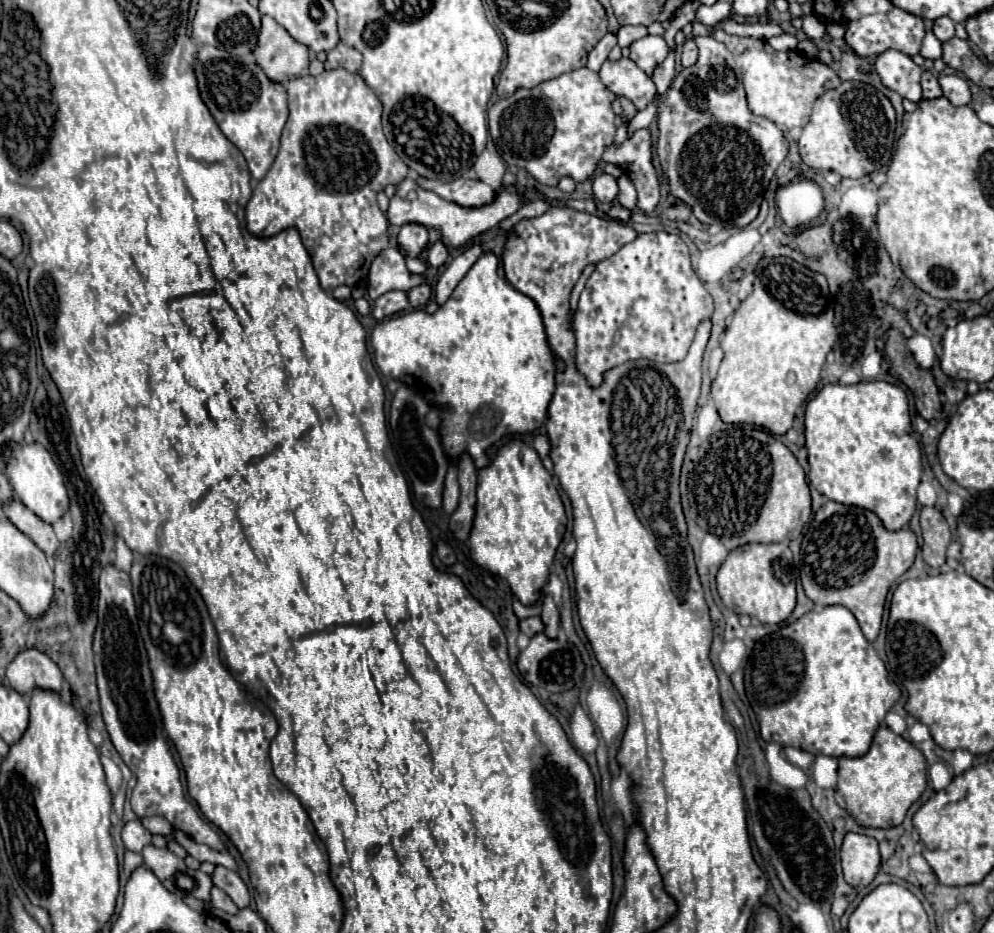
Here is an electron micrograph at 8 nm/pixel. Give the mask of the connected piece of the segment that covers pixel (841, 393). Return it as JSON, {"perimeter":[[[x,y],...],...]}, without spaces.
{"perimeter":[[[861,381],[857,385],[827,383],[817,397],[807,403],[805,411],[805,447],[809,451],[809,481],[825,497],[873,511],[889,531],[899,531],[909,523],[917,509],[917,485],[923,463],[921,449],[911,431],[907,395],[897,385],[885,381]]]}

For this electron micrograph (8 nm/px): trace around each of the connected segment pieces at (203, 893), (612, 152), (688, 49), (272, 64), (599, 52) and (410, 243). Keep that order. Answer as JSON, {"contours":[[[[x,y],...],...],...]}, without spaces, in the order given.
{"contours":[[[[191,871],[191,877],[195,881],[195,887],[193,887],[193,897],[201,899],[201,901],[209,901],[209,891],[213,887],[211,883],[211,877],[201,873],[201,871]]],[[[647,129],[637,131],[621,147],[615,149],[615,145],[611,145],[603,153],[605,163],[619,165],[623,169],[623,173],[633,181],[633,185],[639,193],[637,207],[645,213],[653,213],[653,209],[659,203],[659,179],[657,179],[657,171],[651,163],[651,157],[653,157],[651,135]]],[[[689,37],[681,47],[681,65],[691,67],[695,61],[697,61],[697,45],[695,45],[693,37]]],[[[269,15],[261,17],[261,33],[257,35],[253,57],[273,83],[285,83],[309,73],[307,47],[289,37],[289,33]]],[[[607,33],[607,35],[605,35],[605,37],[603,37],[595,47],[593,47],[593,51],[589,53],[587,67],[589,67],[591,71],[599,71],[601,65],[605,63],[605,59],[607,59],[609,51],[615,47],[615,43],[617,43],[615,35],[613,35],[613,33]]],[[[405,223],[399,229],[397,235],[397,243],[409,253],[409,257],[417,257],[421,253],[421,249],[427,245],[427,227],[425,225],[417,225],[417,223]]]]}

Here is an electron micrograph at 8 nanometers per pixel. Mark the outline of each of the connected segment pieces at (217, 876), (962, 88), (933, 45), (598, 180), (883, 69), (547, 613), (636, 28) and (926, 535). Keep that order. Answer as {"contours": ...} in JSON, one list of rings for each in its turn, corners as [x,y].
{"contours":[[[[217,865],[211,877],[213,877],[213,883],[215,883],[219,889],[223,889],[223,891],[233,899],[233,903],[235,903],[239,909],[249,907],[249,891],[247,891],[247,885],[241,881],[241,877],[239,877],[235,871]]],[[[941,75],[939,85],[943,89],[943,95],[953,105],[967,105],[971,101],[971,91],[969,91],[969,85],[963,77],[959,77],[959,75]]],[[[929,31],[923,39],[923,45],[921,45],[921,55],[925,59],[939,59],[941,57],[941,41],[937,41],[937,37]]],[[[607,173],[597,175],[593,179],[593,195],[601,203],[611,203],[617,197],[617,179]]],[[[885,51],[877,55],[875,69],[885,87],[897,91],[901,97],[909,101],[921,101],[921,67],[913,63],[913,59],[901,51]]],[[[549,593],[543,599],[541,619],[543,619],[543,625],[545,625],[545,635],[555,639],[557,637],[557,627],[559,627],[559,609],[557,609],[553,597],[549,597]]],[[[627,25],[627,27],[621,27],[619,33],[617,33],[617,39],[619,39],[619,47],[629,47],[633,41],[641,39],[647,35],[647,27],[645,25]]],[[[923,507],[921,509],[921,531],[923,531],[923,559],[931,567],[939,569],[945,563],[945,551],[947,545],[951,543],[951,531],[941,515],[939,509],[935,507]]]]}

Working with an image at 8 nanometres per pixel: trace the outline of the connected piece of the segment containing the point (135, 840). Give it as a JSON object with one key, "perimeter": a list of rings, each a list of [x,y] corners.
{"perimeter":[[[139,819],[125,823],[125,827],[121,831],[121,837],[123,837],[125,849],[135,851],[135,853],[141,853],[141,849],[151,843],[151,833],[141,825]]]}

